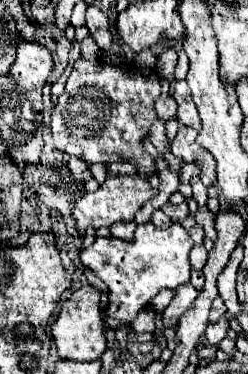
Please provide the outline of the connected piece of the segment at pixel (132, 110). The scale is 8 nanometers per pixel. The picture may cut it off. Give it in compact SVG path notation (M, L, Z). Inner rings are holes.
M79 57L67 79L65 91L51 111L51 131L55 147L87 163L133 163L137 175L149 181L155 171L155 159L143 149L143 137L157 119L155 101L161 93L159 77L141 75L129 69L113 67L103 59Z

